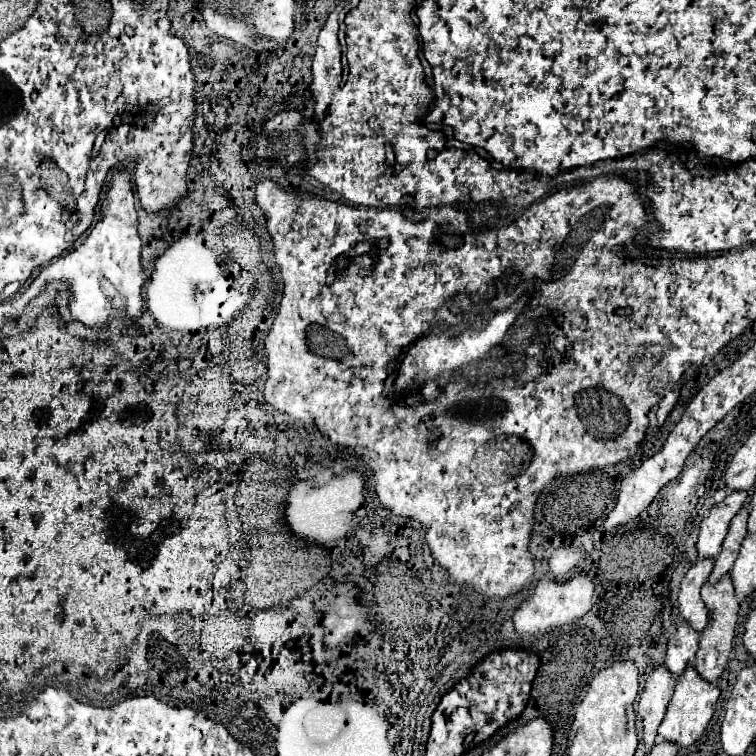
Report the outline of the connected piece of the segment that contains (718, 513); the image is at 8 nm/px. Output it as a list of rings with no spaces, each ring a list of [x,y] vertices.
[[[744,490],[732,492],[710,510],[710,516],[700,524],[700,536],[696,544],[698,556],[716,556],[720,552],[720,544],[728,532],[728,524],[744,506],[746,496],[748,494]]]

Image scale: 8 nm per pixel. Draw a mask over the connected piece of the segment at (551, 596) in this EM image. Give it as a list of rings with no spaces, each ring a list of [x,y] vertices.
[[[574,574],[564,582],[552,582],[542,578],[532,588],[530,596],[514,610],[514,616],[512,616],[514,626],[522,636],[530,636],[530,634],[546,632],[548,628],[554,628],[554,626],[574,622],[592,608],[592,594],[594,594],[594,584],[584,574]]]

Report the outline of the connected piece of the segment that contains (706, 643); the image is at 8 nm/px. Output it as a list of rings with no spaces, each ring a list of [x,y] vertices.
[[[730,574],[722,576],[722,580],[718,580],[716,584],[706,582],[702,586],[702,600],[708,606],[708,626],[702,630],[702,638],[700,638],[700,648],[696,652],[696,660],[694,660],[694,668],[698,670],[698,674],[710,682],[716,682],[720,678],[720,674],[724,672],[726,664],[728,664],[728,656],[732,650],[732,640],[734,640],[734,624],[738,618],[738,602],[734,596],[734,584]]]

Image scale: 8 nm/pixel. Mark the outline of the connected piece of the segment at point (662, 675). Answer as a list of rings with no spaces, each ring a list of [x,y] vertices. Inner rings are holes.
[[[666,664],[658,666],[644,684],[638,708],[640,708],[640,716],[642,716],[642,740],[646,750],[650,750],[654,746],[654,738],[656,738],[656,730],[664,718],[666,712],[666,704],[670,702],[670,696],[674,694],[674,676],[670,674],[670,670],[666,668]]]

